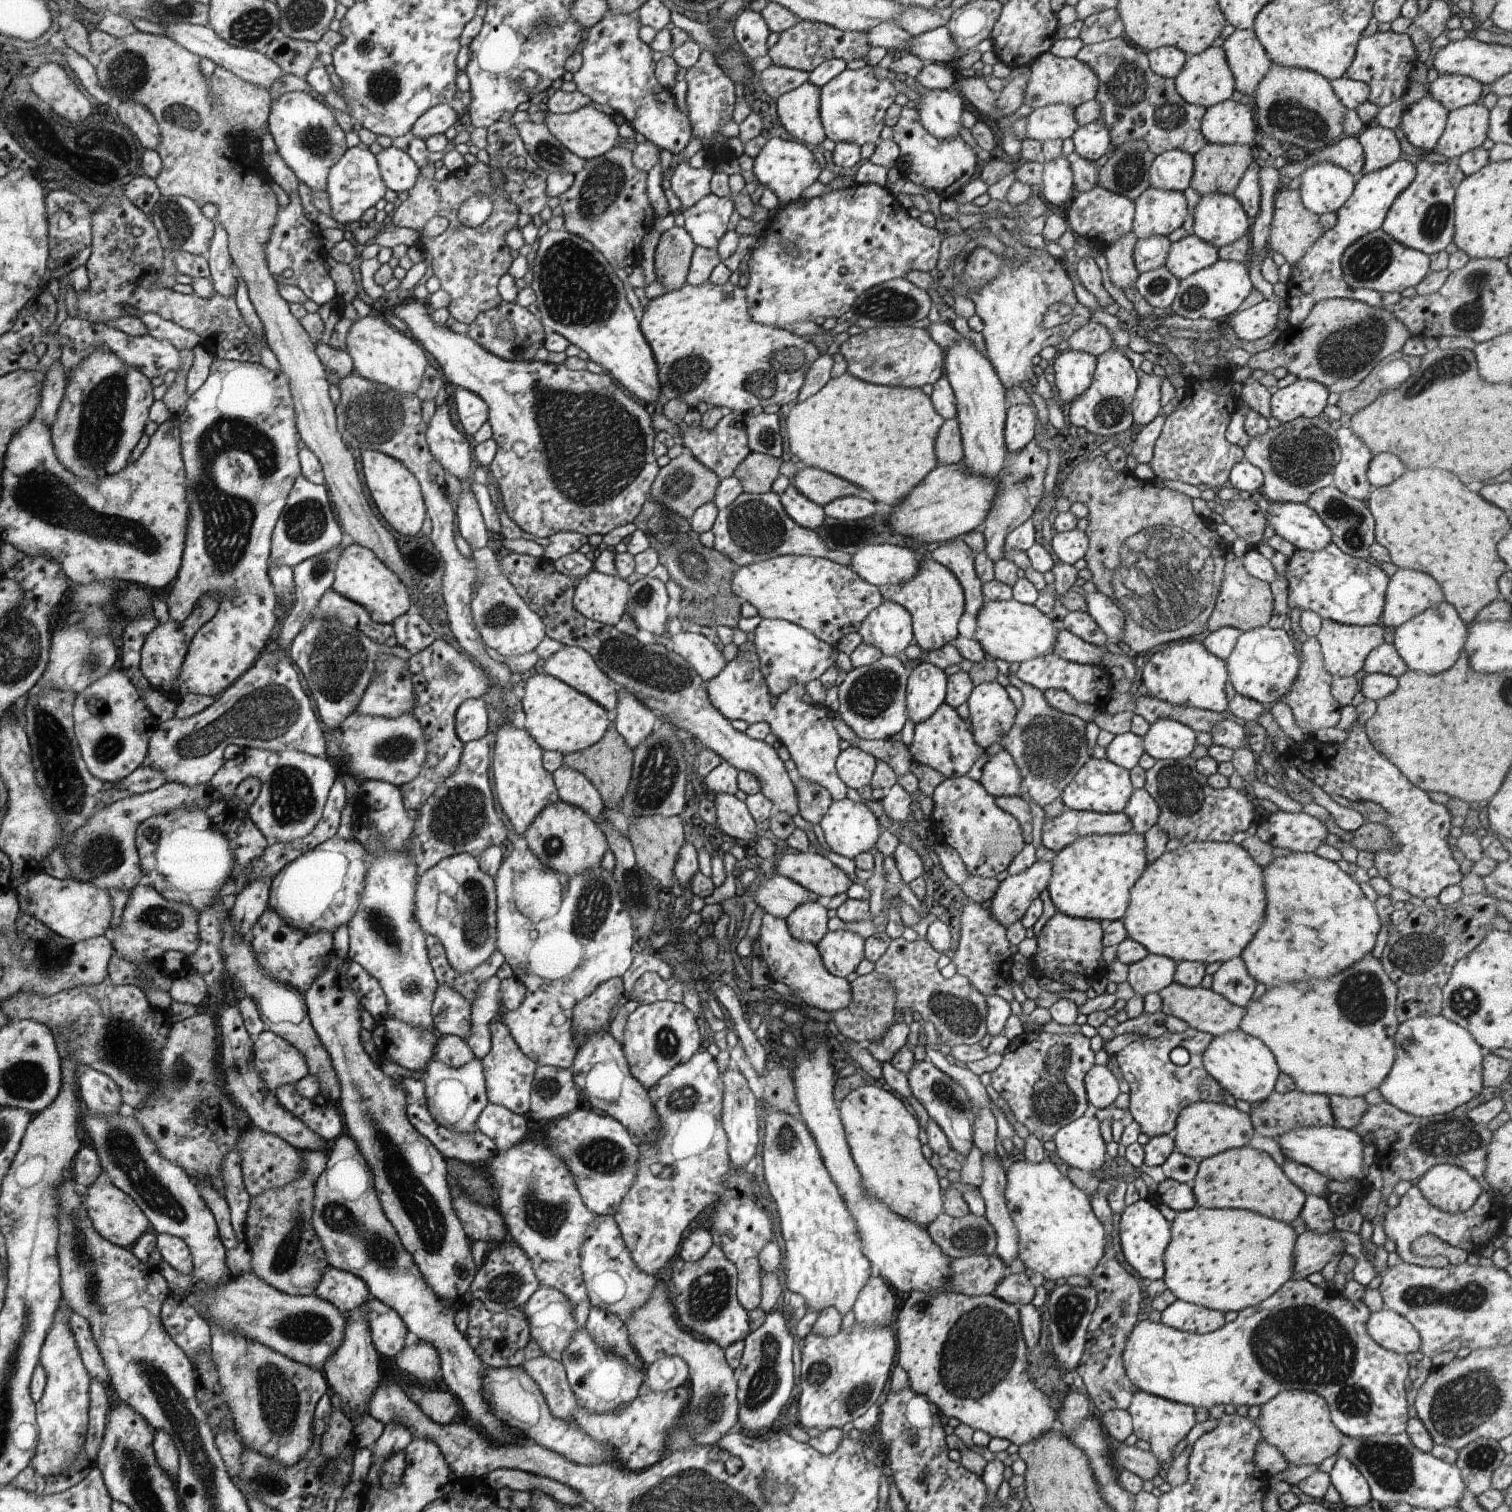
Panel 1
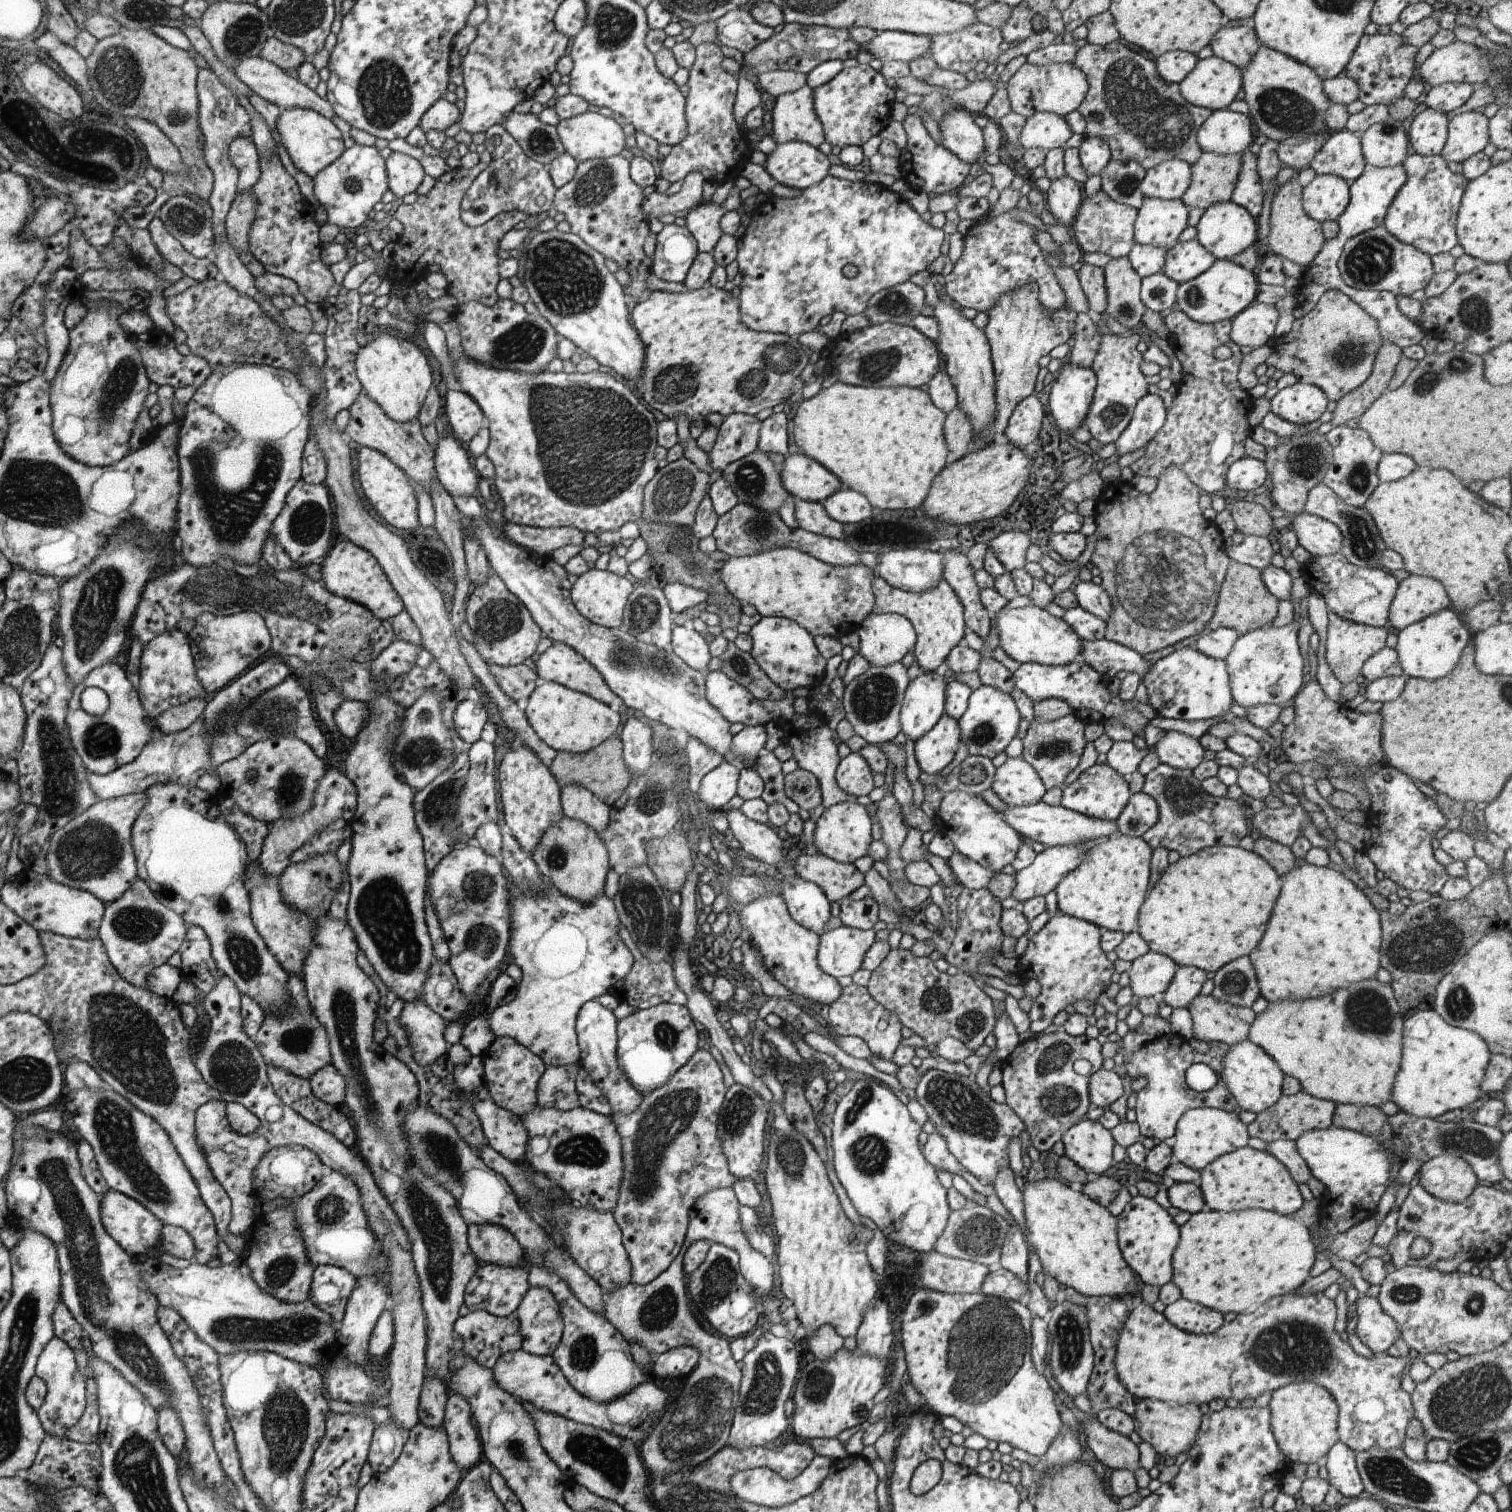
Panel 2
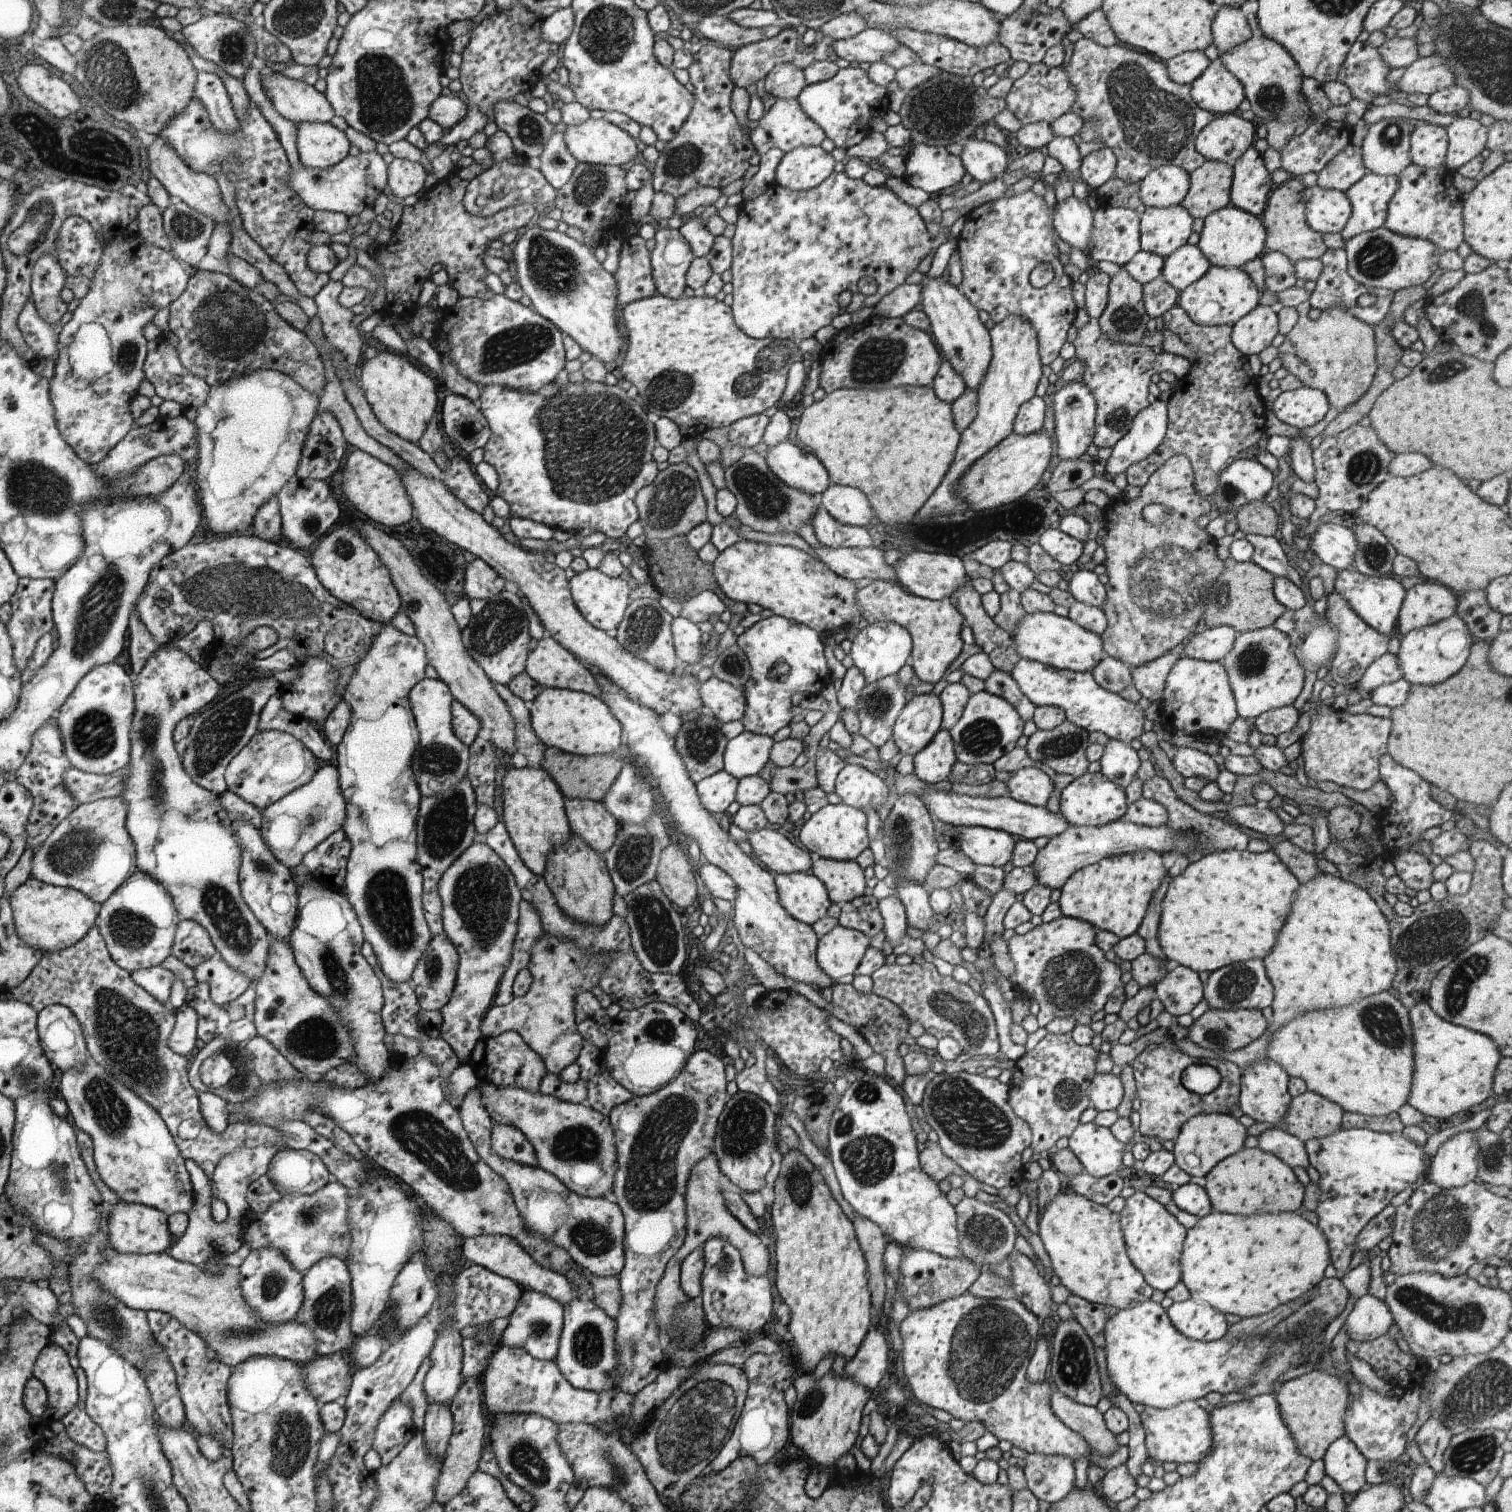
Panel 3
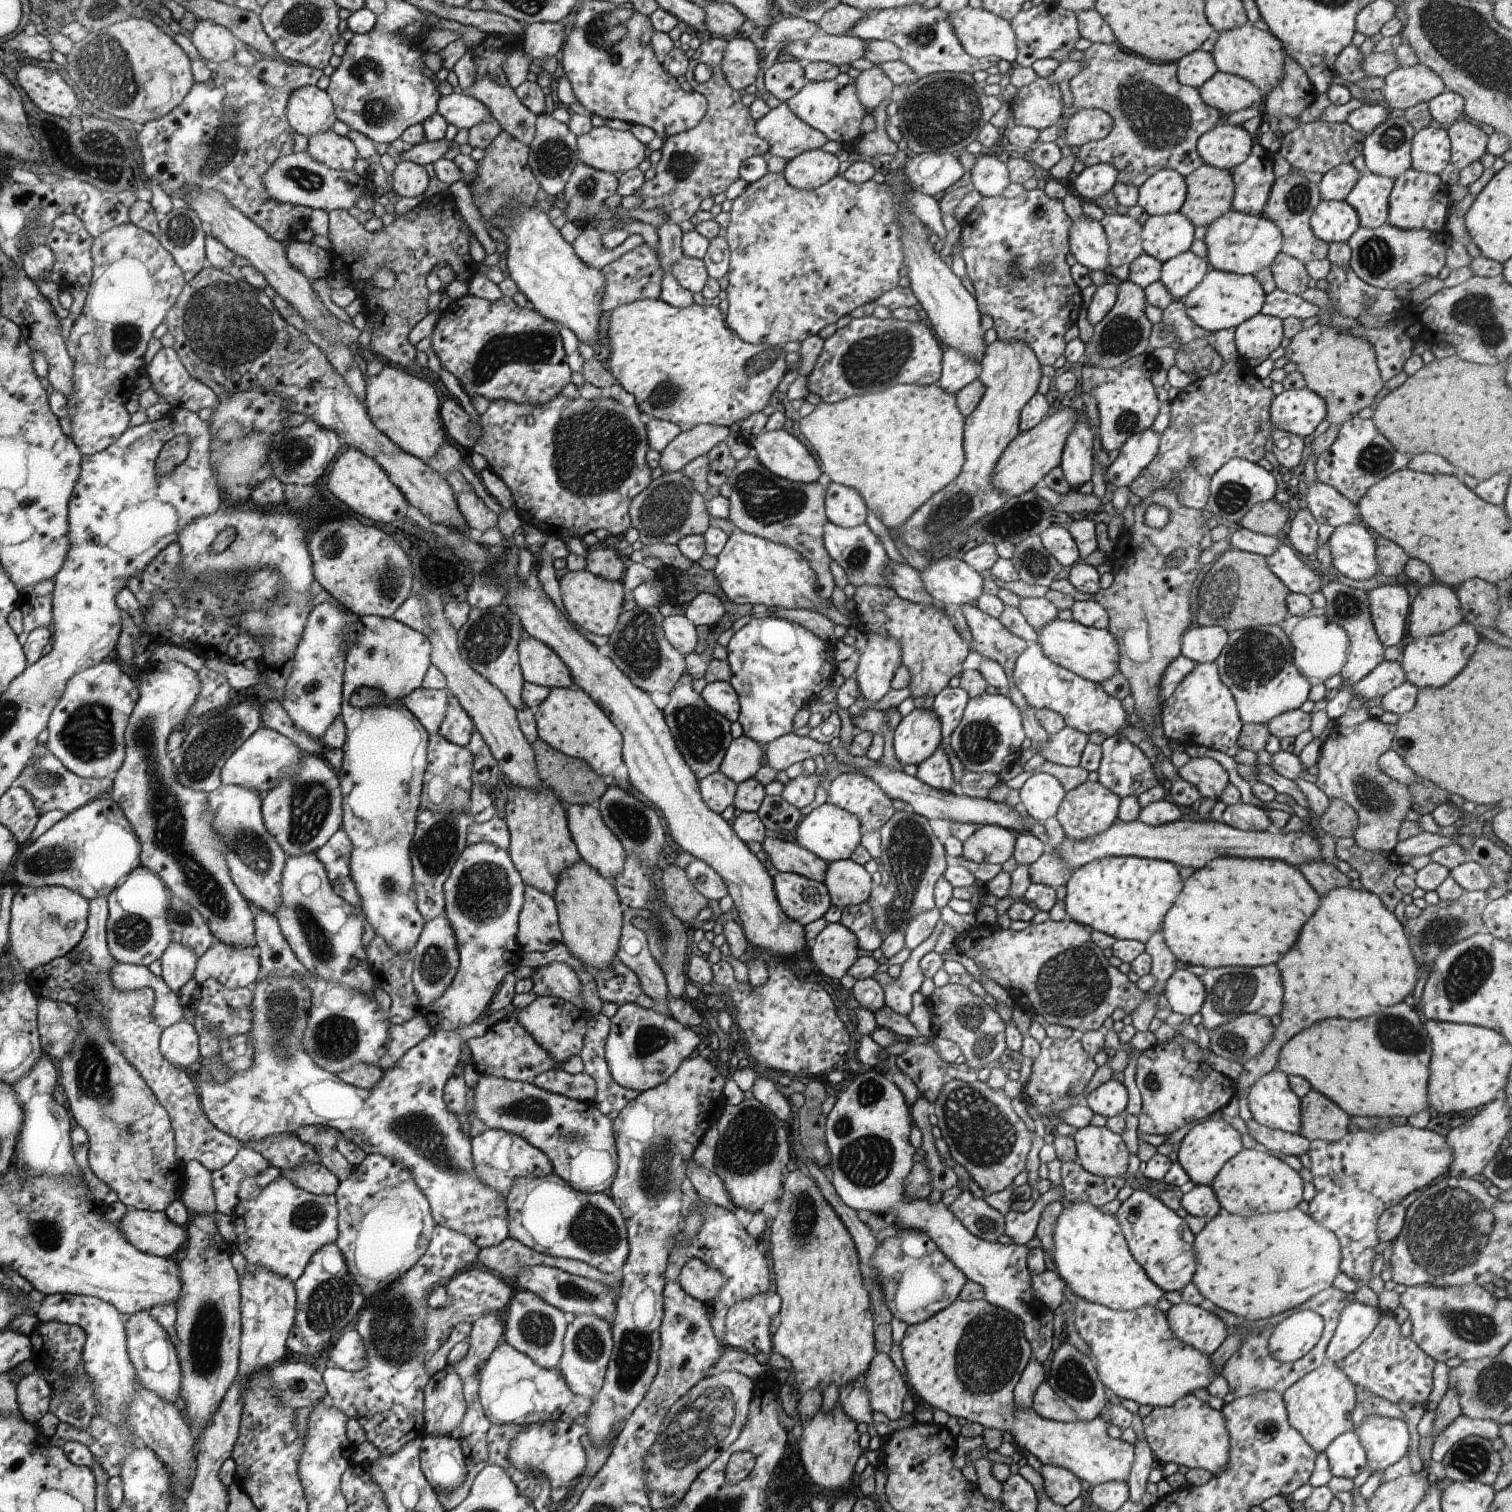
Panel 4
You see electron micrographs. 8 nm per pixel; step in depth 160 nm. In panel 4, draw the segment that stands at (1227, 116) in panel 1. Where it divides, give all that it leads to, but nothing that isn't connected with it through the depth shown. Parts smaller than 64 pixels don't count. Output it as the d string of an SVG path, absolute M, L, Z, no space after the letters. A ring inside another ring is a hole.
M1218 122L1197 140L1197 153L1204 163L1232 171L1251 153L1253 138L1242 125Z

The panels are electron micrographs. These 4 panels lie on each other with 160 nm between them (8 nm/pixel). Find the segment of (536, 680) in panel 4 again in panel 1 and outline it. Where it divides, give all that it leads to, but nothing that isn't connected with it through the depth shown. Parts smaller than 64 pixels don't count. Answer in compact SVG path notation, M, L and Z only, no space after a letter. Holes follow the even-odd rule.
M564 645L546 660L543 670L544 674L550 674L581 694L588 695L608 711L618 706L616 682L610 680L593 656L582 648Z

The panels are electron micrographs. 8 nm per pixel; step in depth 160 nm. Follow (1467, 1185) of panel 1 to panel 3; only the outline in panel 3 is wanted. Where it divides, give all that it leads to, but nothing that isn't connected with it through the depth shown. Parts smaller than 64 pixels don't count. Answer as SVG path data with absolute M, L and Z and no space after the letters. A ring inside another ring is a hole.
M1463 1131L1441 1144L1428 1162L1425 1179L1448 1190L1478 1180L1477 1136L1475 1132Z

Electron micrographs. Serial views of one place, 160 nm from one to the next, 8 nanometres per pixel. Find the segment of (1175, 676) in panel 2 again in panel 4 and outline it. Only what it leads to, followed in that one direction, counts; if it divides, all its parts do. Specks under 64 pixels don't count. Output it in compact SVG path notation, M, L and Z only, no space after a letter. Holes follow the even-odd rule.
M1215 662L1196 666L1177 684L1161 708L1163 732L1170 741L1182 745L1202 745L1234 756L1240 746L1238 737L1243 722L1230 689L1222 682Z

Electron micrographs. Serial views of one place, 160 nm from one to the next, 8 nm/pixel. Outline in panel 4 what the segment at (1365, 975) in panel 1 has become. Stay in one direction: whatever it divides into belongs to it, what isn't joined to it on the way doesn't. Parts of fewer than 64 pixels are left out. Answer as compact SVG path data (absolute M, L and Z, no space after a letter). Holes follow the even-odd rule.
M1399 1002L1396 1006L1381 1006L1368 1016L1359 1019L1334 1018L1322 1019L1320 1022L1314 1023L1312 1026L1306 1027L1304 1030L1297 1032L1290 1040L1287 1040L1279 1052L1276 1054L1278 1070L1289 1075L1298 1075L1305 1078L1311 1088L1326 1095L1330 1100L1333 1100L1344 1112L1347 1112L1351 1117L1409 1117L1412 1114L1418 1114L1422 1110L1428 1110L1427 1106L1427 1080L1429 1077L1429 1062L1431 1057L1431 1042L1427 1037L1426 1029L1420 1020L1420 1016L1413 1007Z

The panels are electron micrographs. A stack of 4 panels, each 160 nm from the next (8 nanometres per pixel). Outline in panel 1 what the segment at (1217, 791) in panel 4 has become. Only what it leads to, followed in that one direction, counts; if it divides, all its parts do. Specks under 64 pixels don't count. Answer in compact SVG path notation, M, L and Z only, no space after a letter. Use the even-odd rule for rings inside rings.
M1159 718L1143 738L1144 750L1156 761L1188 758L1197 746L1197 736L1178 721Z

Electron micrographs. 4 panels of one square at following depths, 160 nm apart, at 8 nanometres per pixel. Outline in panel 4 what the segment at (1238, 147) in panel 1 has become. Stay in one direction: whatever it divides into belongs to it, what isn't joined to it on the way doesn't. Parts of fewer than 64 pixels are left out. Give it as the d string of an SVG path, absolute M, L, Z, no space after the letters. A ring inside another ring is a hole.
M1202 163L1192 174L1185 177L1187 193L1179 210L1187 216L1195 227L1207 227L1214 219L1226 214L1232 206L1235 184L1232 171Z

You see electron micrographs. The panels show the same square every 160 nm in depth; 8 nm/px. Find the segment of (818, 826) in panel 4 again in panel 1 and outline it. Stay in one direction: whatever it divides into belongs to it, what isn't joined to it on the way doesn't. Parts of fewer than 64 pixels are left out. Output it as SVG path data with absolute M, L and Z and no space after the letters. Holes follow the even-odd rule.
M847 797L834 801L819 824L822 826L826 843L832 852L851 860L868 852L881 836L881 826L872 810L866 804L854 802Z

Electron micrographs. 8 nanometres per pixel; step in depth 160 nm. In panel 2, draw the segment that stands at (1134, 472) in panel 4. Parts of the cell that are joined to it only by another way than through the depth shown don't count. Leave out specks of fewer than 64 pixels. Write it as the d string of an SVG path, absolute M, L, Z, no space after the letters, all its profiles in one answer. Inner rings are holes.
M1146 394L1136 404L1128 427L1116 440L1116 455L1124 456L1150 444L1166 422L1167 409L1162 398Z

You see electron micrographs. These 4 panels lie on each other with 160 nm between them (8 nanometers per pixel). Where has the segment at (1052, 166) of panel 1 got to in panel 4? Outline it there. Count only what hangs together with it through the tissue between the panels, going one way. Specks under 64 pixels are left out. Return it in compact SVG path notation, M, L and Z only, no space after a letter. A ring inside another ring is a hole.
M1082 215L1078 220L1071 220L1068 234L1069 252L1074 255L1077 262L1090 271L1104 271L1109 265L1109 244L1100 221Z

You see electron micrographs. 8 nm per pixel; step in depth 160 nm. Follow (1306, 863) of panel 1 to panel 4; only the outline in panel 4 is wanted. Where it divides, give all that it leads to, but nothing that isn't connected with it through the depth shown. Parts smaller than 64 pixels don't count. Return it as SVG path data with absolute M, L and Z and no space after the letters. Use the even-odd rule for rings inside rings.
M1340 887L1333 888L1327 893L1324 893L1319 898L1319 903L1314 914L1310 915L1308 921L1305 925L1302 925L1300 932L1298 933L1298 938L1294 942L1294 946L1283 954L1284 958L1280 958L1276 963L1279 973L1281 974L1282 984L1283 984L1283 997L1282 997L1282 1008L1280 1009L1280 1024L1275 1026L1273 1039L1270 1043L1265 1046L1262 1052L1249 1058L1244 1064L1242 1072L1239 1076L1239 1085L1242 1090L1248 1090L1262 1075L1268 1074L1271 1070L1274 1070L1277 1066L1276 1054L1281 1049L1281 1046L1290 1040L1297 1032L1304 1030L1306 1027L1312 1026L1314 1023L1320 1022L1322 1019L1345 1018L1345 1019L1359 1019L1365 1016L1371 1015L1376 1008L1381 1006L1390 1006L1392 1004L1398 1004L1404 1000L1405 996L1412 994L1414 986L1417 983L1417 962L1415 961L1415 956L1410 950L1408 939L1406 938L1405 928L1403 924L1398 921L1393 912L1390 912L1381 901L1381 898L1374 894L1373 892L1367 891L1366 889L1356 889L1351 887Z

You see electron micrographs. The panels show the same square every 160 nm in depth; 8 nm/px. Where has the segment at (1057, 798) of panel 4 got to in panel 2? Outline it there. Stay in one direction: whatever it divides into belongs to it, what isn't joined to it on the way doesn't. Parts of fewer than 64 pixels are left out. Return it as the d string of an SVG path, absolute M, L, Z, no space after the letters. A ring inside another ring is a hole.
M1021 757L1008 758L995 768L991 790L1006 804L1029 806L1043 801L1046 786L1038 772Z

